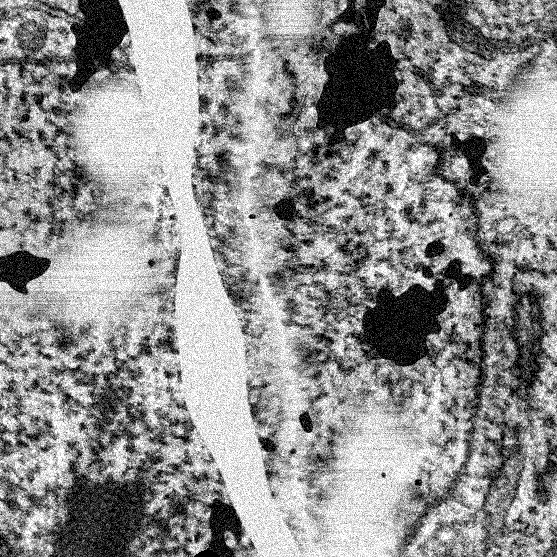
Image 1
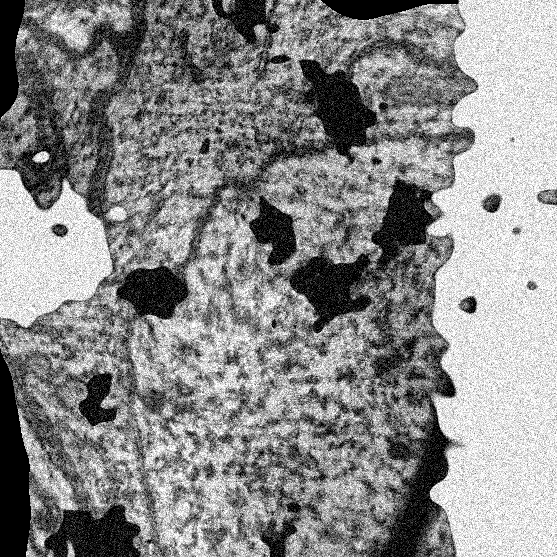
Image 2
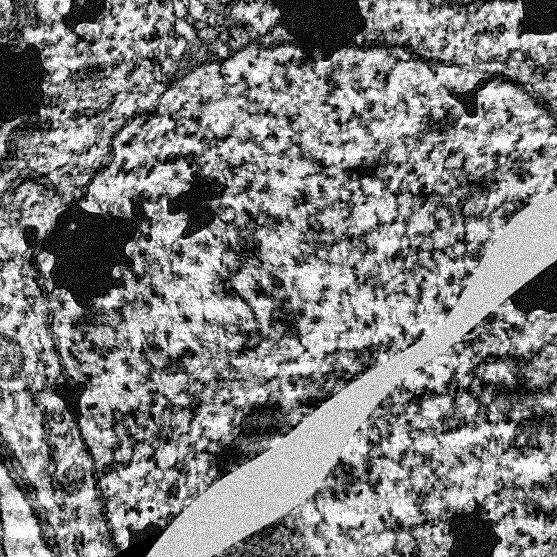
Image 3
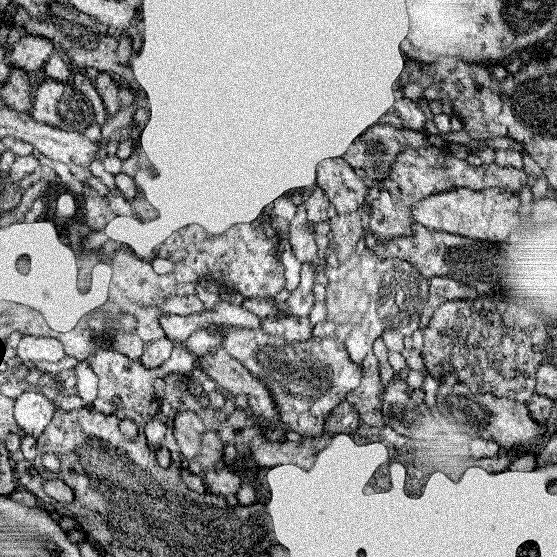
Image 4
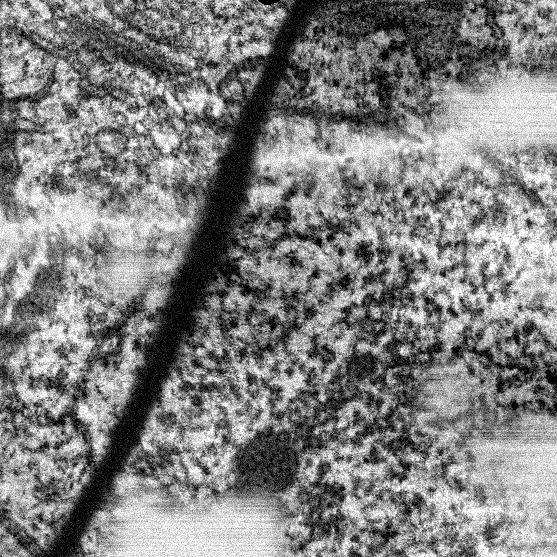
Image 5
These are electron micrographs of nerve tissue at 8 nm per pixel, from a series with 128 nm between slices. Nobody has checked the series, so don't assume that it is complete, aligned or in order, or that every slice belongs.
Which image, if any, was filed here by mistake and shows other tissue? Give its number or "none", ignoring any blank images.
4

